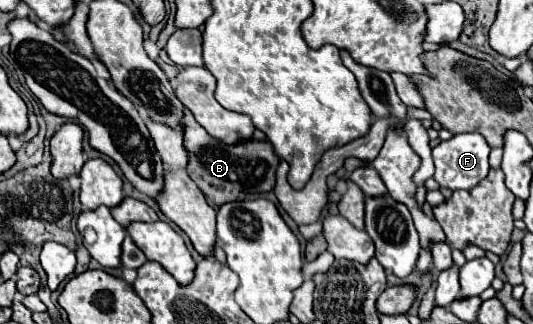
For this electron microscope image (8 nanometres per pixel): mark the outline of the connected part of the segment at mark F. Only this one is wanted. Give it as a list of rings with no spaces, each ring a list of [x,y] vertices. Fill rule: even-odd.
[[[473,132],[455,134],[451,140],[441,142],[437,148],[433,148],[433,160],[435,160],[433,178],[439,182],[439,186],[445,186],[449,190],[473,188],[489,172],[489,152],[491,152],[491,148],[481,134],[473,134]]]

